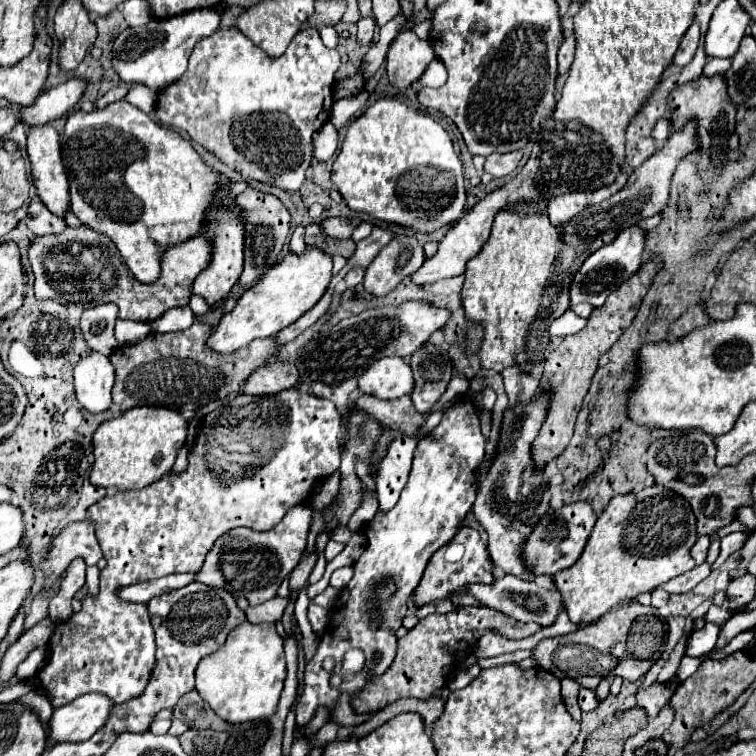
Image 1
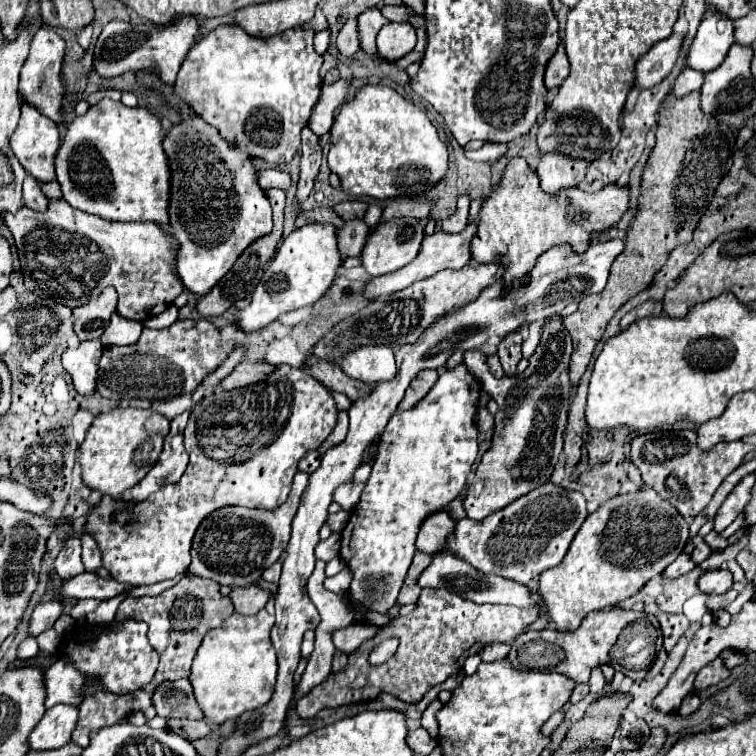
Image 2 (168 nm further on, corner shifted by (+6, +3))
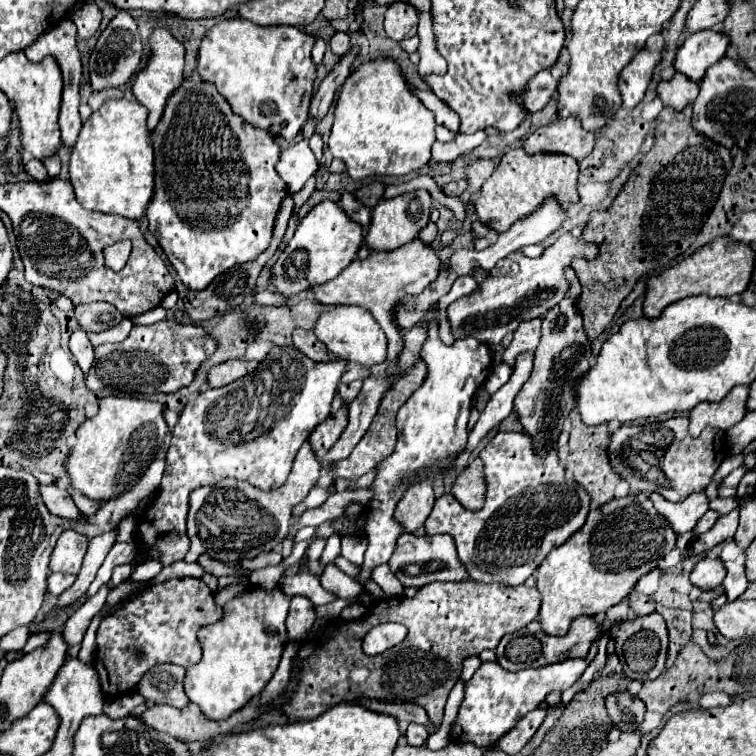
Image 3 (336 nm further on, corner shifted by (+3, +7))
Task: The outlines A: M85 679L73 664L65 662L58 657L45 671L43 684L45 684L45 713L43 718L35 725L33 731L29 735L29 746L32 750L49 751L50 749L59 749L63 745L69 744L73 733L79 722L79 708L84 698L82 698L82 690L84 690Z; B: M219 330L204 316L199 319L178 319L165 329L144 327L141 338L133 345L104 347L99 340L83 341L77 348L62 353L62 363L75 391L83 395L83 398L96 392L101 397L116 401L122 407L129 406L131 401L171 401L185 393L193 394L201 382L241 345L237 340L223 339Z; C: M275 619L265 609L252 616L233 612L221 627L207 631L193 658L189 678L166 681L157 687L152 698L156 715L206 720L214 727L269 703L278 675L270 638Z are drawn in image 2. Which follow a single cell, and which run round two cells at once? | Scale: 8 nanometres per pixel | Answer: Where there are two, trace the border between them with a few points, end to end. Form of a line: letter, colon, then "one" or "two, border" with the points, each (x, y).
A: two, border (77, 706), (61, 702), (47, 707)
B: two, border (104, 347), (98, 362), (96, 391)
C: two, border (188, 678), (193, 689), (194, 698), (204, 719)

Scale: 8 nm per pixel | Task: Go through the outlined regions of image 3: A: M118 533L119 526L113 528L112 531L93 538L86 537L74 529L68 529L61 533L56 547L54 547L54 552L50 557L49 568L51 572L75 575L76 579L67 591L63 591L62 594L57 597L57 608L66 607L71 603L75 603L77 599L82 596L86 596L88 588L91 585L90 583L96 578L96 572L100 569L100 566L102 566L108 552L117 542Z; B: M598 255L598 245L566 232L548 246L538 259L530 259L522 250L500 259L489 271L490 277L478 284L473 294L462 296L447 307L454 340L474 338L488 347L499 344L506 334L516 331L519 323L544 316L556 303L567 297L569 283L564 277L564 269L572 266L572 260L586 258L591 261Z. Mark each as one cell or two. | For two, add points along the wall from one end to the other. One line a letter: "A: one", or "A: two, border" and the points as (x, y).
A: two, border (89, 538), (87, 549), (84, 552), (76, 576)
B: one

